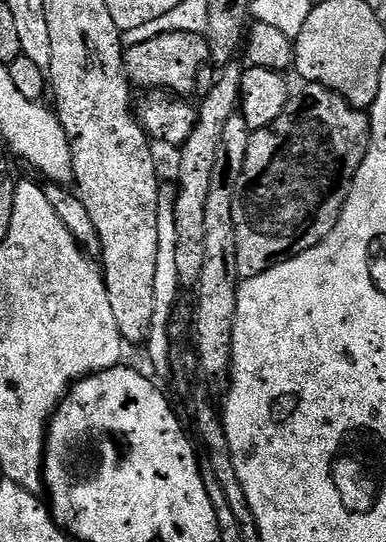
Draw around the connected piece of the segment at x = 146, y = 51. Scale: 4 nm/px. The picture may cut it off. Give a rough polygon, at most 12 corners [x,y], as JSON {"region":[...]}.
{"region":[[167,32],[125,50],[134,87],[192,95],[207,40]]}

